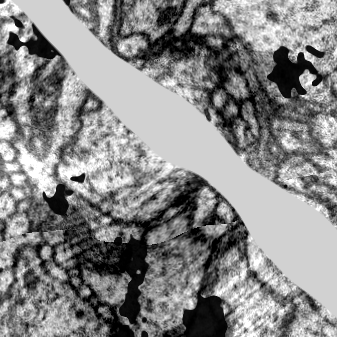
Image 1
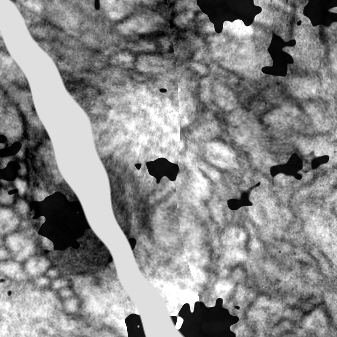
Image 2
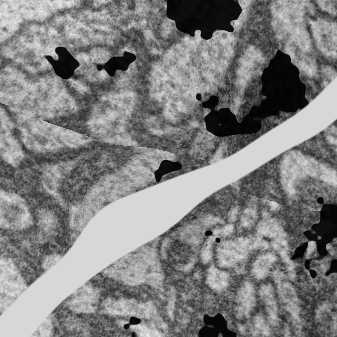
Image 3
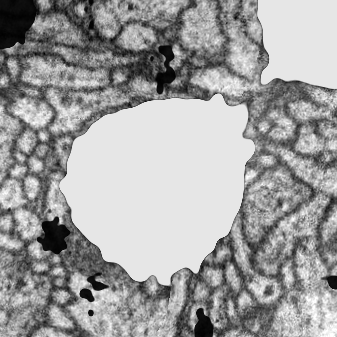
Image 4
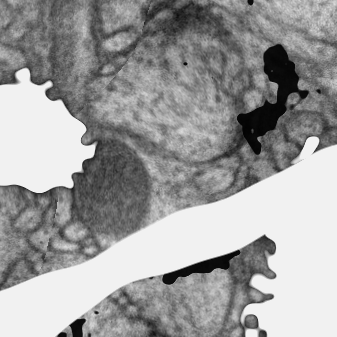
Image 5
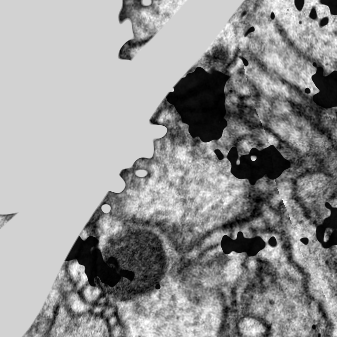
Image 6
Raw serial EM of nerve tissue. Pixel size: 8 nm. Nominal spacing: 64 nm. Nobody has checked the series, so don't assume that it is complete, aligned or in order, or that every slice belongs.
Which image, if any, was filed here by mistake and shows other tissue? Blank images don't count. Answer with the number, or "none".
3

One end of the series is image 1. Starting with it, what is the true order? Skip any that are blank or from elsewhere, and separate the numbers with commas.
1, 5, 6, 2, 4

